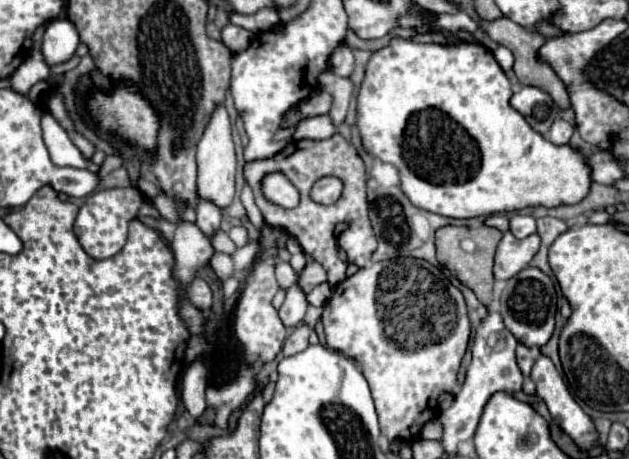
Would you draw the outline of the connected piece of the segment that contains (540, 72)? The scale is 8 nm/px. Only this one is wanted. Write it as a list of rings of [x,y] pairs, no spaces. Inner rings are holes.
[[[501,17],[499,21],[493,21],[493,23],[481,23],[481,19],[477,19],[477,23],[487,31],[487,35],[489,35],[493,41],[497,41],[499,45],[505,45],[507,49],[513,51],[513,55],[515,55],[513,71],[515,71],[515,75],[517,75],[517,79],[519,79],[521,85],[533,85],[533,87],[539,87],[541,91],[549,93],[549,95],[553,97],[555,105],[557,105],[561,111],[571,109],[571,101],[569,101],[569,93],[567,93],[565,83],[557,77],[557,73],[553,71],[553,67],[551,67],[549,63],[541,61],[541,57],[539,57],[539,49],[541,49],[541,47],[545,45],[545,41],[547,41],[545,37],[537,35],[537,33],[531,31],[531,29],[525,29],[525,27],[517,25],[517,23],[513,23],[513,21],[507,19],[507,17]]]

